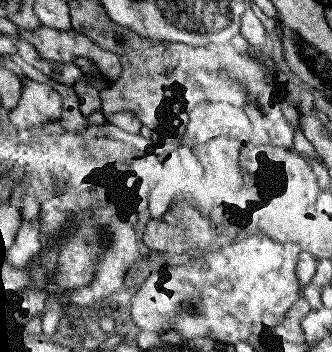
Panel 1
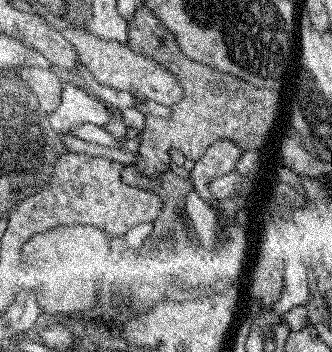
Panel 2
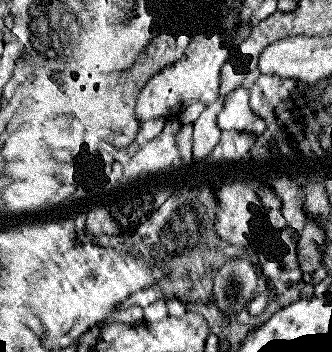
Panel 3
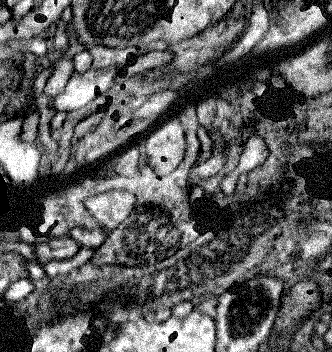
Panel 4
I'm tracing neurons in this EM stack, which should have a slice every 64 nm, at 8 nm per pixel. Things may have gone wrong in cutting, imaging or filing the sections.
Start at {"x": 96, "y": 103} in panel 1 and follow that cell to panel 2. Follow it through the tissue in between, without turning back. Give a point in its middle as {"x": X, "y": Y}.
{"x": 134, "y": 118}

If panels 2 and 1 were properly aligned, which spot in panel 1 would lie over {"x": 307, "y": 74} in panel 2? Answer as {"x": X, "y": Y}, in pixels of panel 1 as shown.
{"x": 292, "y": 24}

